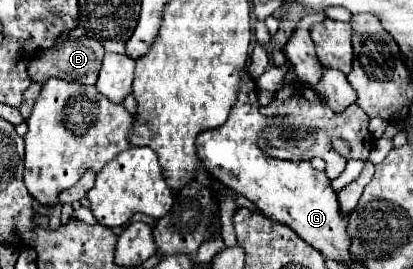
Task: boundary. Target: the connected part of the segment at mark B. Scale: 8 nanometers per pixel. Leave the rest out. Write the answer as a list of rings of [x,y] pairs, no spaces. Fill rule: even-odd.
[[[78,37],[78,39],[66,39],[64,43],[46,49],[42,55],[38,55],[30,65],[28,65],[28,75],[32,81],[44,83],[50,77],[58,77],[64,81],[72,81],[72,83],[82,83],[82,85],[94,85],[100,65],[104,59],[104,47],[100,41],[92,39],[92,37]]]

